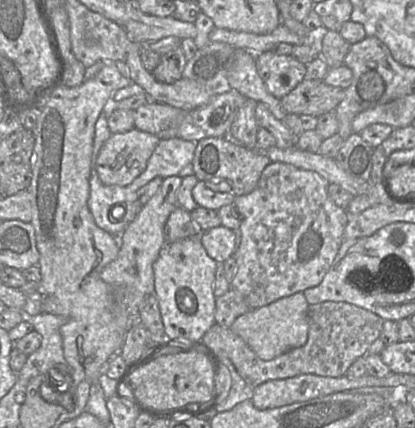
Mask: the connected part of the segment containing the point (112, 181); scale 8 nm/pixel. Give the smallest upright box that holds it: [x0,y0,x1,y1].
[96,128,159,186]

